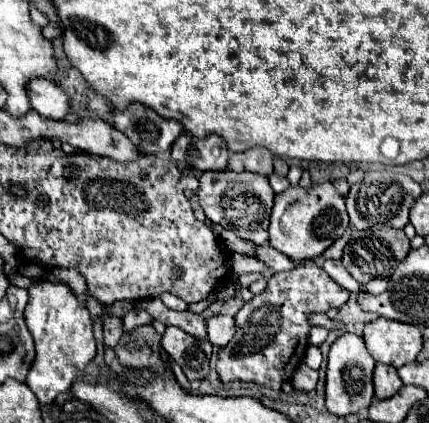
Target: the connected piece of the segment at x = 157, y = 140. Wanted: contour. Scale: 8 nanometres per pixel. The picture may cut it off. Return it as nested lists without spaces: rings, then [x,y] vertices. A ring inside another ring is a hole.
[[[129,104],[123,112],[113,112],[115,128],[121,130],[143,154],[161,154],[183,132],[177,120],[163,120],[151,108],[141,104]]]

